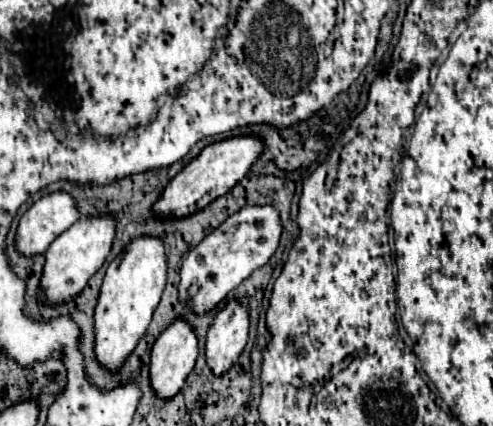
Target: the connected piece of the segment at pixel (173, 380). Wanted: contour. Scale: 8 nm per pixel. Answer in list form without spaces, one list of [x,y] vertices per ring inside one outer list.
[[[174,321],[174,325],[170,325],[170,329],[166,329],[166,333],[162,333],[152,347],[150,385],[158,399],[162,401],[172,399],[182,389],[188,373],[194,369],[196,357],[198,357],[198,339],[194,335],[194,329],[186,321]]]

